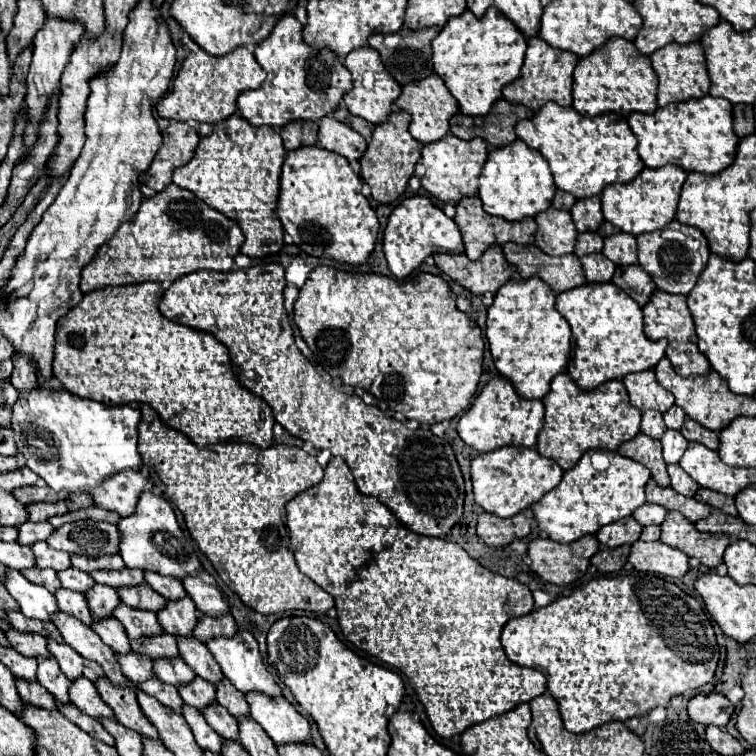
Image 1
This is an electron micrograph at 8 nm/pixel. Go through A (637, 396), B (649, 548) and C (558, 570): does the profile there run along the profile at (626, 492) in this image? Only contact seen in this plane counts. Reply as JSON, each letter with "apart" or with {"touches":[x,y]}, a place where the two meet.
{"A":"apart","B":"apart","C":{"touches":[566,543]}}

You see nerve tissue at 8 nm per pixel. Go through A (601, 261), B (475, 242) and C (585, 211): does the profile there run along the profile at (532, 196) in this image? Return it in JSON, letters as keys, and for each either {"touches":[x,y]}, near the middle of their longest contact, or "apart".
{"A":"apart","B":{"touches":[499,216]},"C":"apart"}

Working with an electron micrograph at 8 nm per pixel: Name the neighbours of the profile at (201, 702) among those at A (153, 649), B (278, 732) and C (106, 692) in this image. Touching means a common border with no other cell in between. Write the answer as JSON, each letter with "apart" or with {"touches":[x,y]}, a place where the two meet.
{"A":"apart","B":"apart","C":"apart"}

